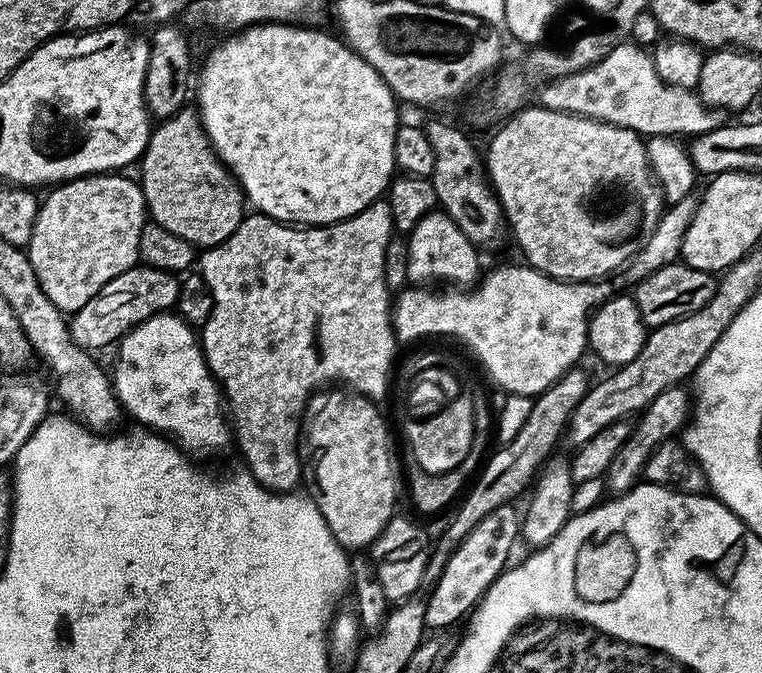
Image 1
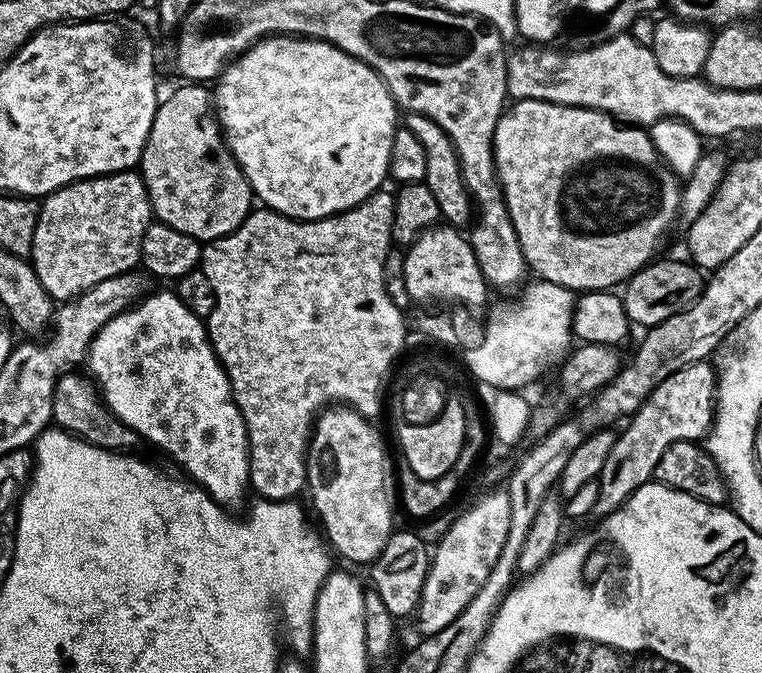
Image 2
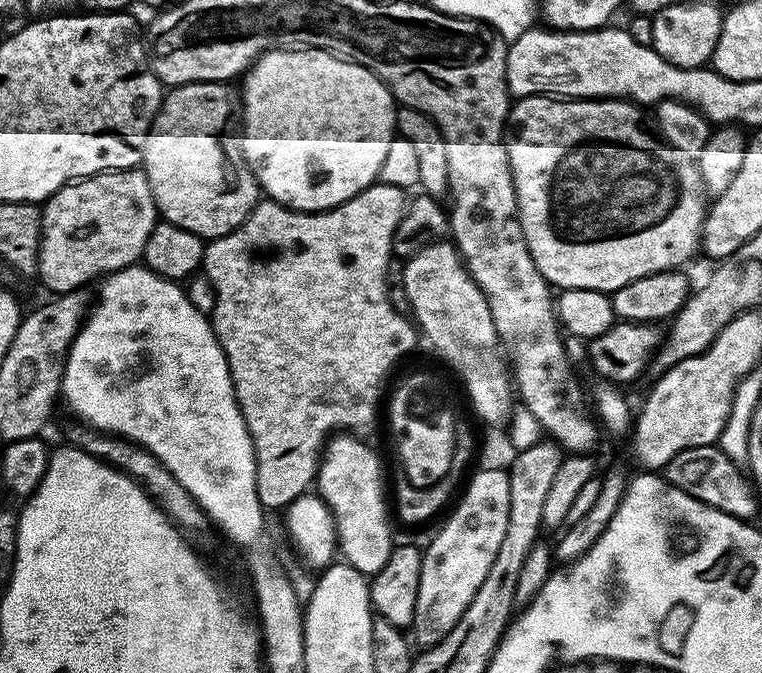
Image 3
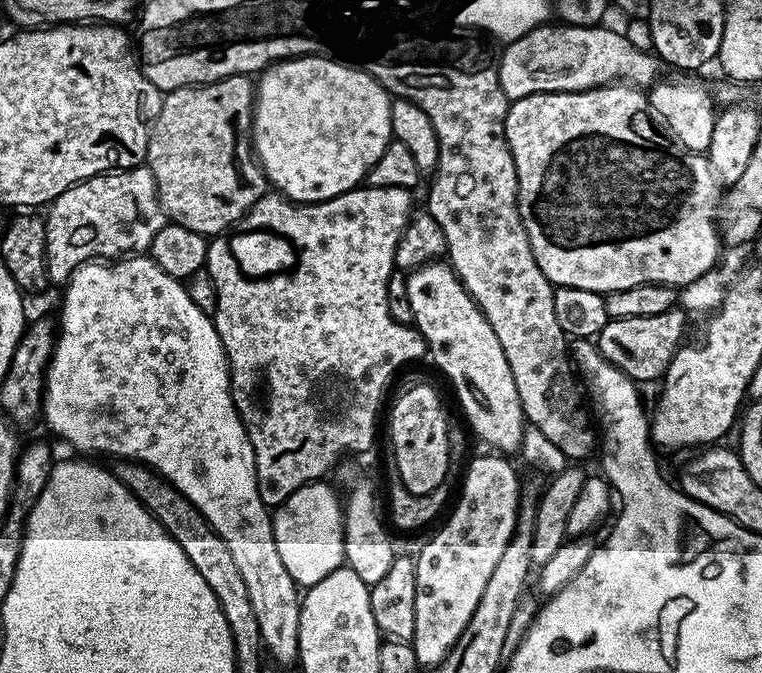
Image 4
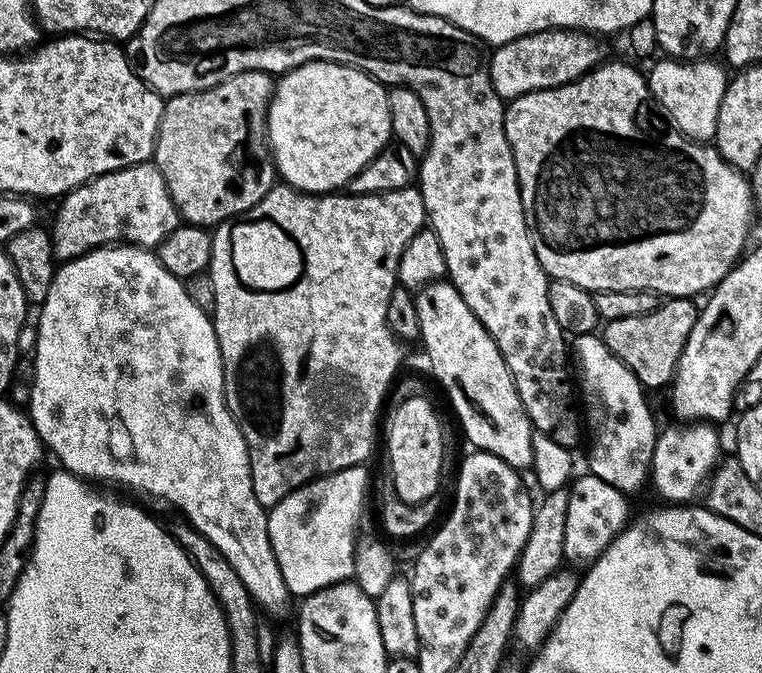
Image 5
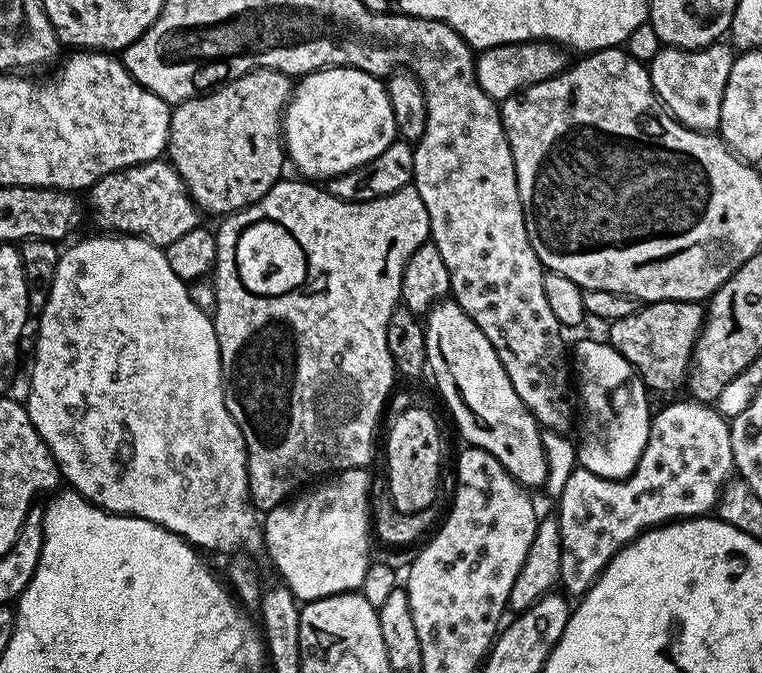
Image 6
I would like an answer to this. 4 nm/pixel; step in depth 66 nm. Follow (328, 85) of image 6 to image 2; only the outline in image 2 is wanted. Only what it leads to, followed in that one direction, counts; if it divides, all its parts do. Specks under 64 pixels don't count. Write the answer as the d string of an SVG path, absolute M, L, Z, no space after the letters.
M270 36L267 40L260 40L254 47L248 48L241 56L237 56L220 73L214 84L214 115L220 121L224 140L228 143L228 148L238 162L238 166L244 171L255 199L263 207L281 212L284 216L295 220L321 220L327 216L337 216L339 212L358 206L367 196L373 196L375 192L381 191L383 184L380 183L388 176L390 146L398 127L396 112L398 113L396 101L388 93L388 88L380 75L371 66L346 54L342 49L328 44L325 40L310 40L303 36Z

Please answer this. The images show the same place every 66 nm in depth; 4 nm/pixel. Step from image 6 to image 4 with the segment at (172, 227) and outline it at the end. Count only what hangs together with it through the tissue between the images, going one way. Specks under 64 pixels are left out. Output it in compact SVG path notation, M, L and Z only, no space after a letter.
M147 166L113 170L91 176L70 186L46 208L46 262L48 279L63 285L78 266L101 258L123 258L151 249L154 234L166 222L164 208L156 194L156 183Z

